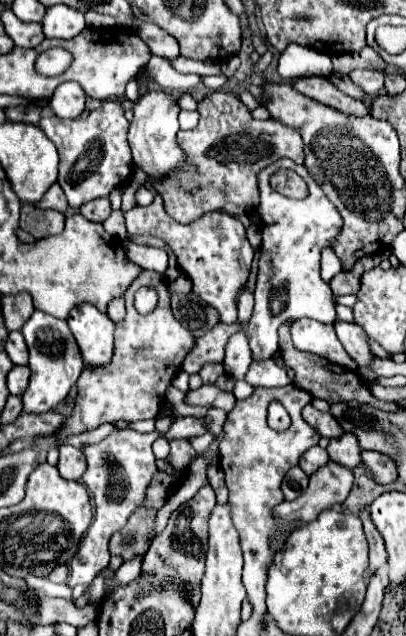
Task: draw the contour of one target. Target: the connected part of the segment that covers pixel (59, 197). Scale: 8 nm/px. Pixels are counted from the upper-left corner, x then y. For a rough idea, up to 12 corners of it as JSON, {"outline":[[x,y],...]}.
{"outline":[[58,184],[36,204],[38,208],[52,208],[60,214],[68,212],[68,200]]}

